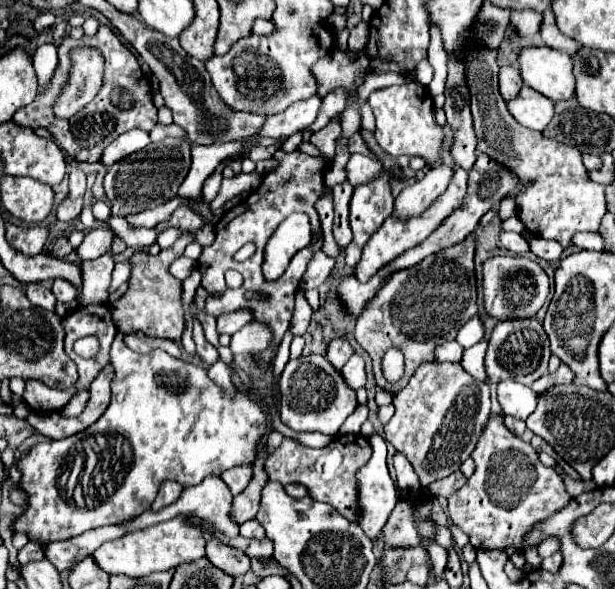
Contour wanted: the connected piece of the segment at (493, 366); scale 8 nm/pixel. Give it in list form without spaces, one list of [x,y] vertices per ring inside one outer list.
[[[526,319],[526,321],[500,321],[492,337],[488,341],[486,349],[486,375],[490,383],[500,383],[504,379],[514,379],[524,385],[532,385],[538,377],[542,377],[548,369],[548,359],[550,359],[550,343],[548,337],[542,329],[542,325],[536,319]]]

